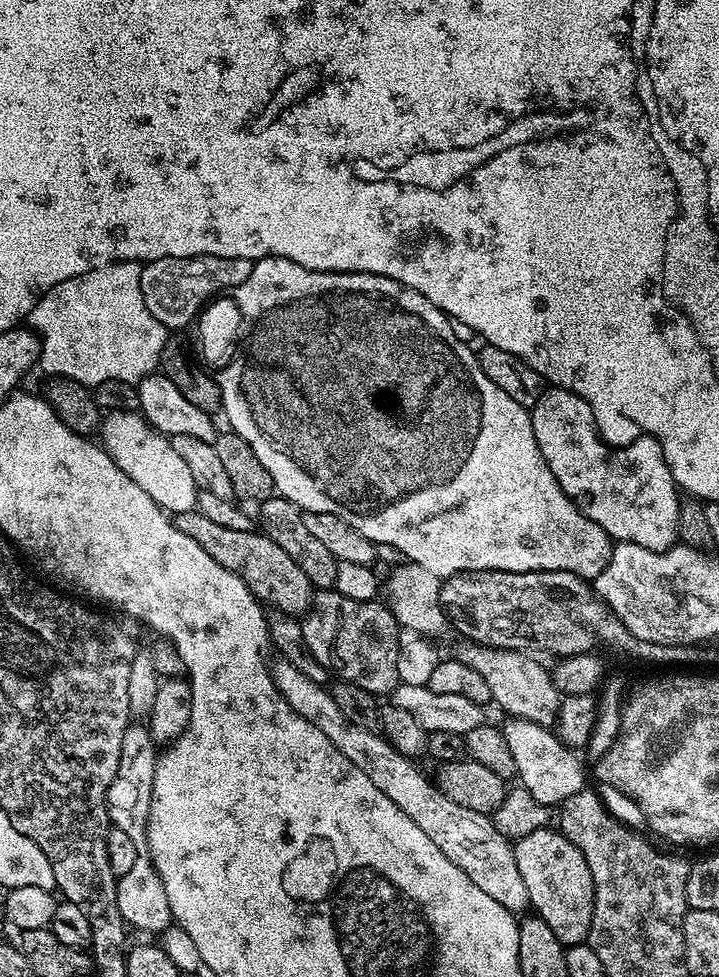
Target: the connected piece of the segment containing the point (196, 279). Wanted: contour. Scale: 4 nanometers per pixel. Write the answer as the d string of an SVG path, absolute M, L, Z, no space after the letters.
M191 256L190 258L162 258L149 260L140 269L140 289L146 302L146 310L158 318L169 330L179 330L185 321L192 318L196 305L205 297L214 294L224 284L236 284L248 276L248 264L240 264L238 258L218 258L217 256Z

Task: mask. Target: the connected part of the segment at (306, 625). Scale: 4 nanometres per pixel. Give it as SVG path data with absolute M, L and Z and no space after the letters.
M320 590L302 620L302 634L310 654L336 680L345 680L377 698L387 697L400 683L397 657L402 629L387 603L379 599L355 600L334 590Z

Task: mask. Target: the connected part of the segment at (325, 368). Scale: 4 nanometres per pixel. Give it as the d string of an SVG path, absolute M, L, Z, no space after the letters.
M286 258L276 259L269 265L257 268L256 272L252 274L250 284L249 291L241 294L240 302L244 306L245 315L249 315L252 326L252 368L248 368L248 400L252 400L252 404L244 404L244 408L223 408L222 412L228 419L227 427L238 433L252 447L258 462L262 462L266 474L270 474L273 489L279 495L285 496L290 502L294 502L303 513L321 512L342 518L348 523L348 527L354 529L358 534L362 534L373 544L377 546L385 544L386 547L401 552L405 561L421 564L441 578L449 578L462 572L569 572L579 576L582 580L592 582L595 581L598 574L602 574L614 547L612 537L606 534L606 530L602 530L602 526L598 526L590 517L585 516L580 511L576 501L564 493L562 486L558 486L554 474L550 474L550 466L546 466L546 458L542 458L542 454L538 450L538 442L534 438L534 426L529 409L523 408L518 402L514 402L514 398L510 398L510 394L506 394L506 390L498 390L498 386L494 386L494 382L490 382L490 378L486 378L486 374L482 374L482 366L477 353L471 352L456 337L455 330L457 331L457 329L454 327L453 321L445 312L438 310L438 306L434 306L434 302L430 302L422 294L418 294L385 276L375 276L365 272L315 272L309 268L298 266L293 260Z

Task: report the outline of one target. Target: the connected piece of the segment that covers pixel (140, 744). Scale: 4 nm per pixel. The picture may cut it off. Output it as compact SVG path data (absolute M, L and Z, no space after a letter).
M136 722L130 724L123 734L122 750L119 751L118 770L114 782L107 791L107 812L109 823L116 829L125 831L137 850L134 866L117 879L116 905L121 911L125 925L144 932L163 933L173 921L166 888L161 876L152 865L148 842L150 802L153 794L153 778L156 773L158 750L147 725Z

